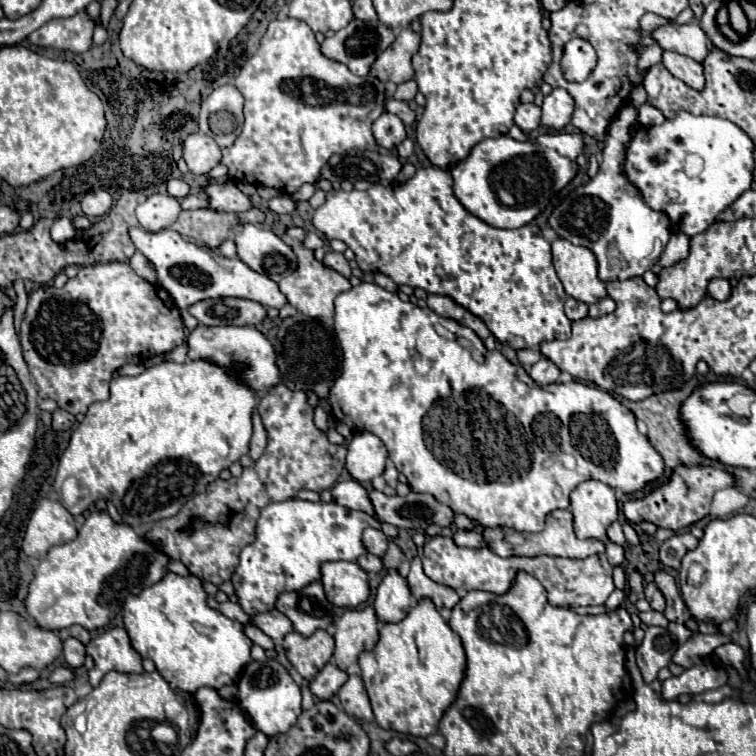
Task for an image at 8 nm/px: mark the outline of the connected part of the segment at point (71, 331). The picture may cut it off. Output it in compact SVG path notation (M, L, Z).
M99 263L80 267L78 275L69 279L60 293L52 285L44 285L30 295L26 315L20 325L20 343L30 373L38 385L40 397L50 397L60 409L80 415L96 401L110 397L108 383L116 369L126 363L144 363L154 355L164 355L184 343L184 323L180 309L172 303L170 295L136 275L128 263Z

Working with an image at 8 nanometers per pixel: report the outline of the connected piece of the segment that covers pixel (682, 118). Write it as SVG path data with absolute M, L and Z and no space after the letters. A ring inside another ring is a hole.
M680 111L678 117L672 121L664 121L658 127L640 127L634 133L626 151L624 173L628 181L632 181L632 185L640 189L650 209L664 211L674 227L692 237L712 225L720 211L724 211L734 199L738 199L744 191L750 189L754 167L752 149L754 143L750 141L750 137L732 121L704 115L696 117L688 111ZM724 153L736 153L736 163L732 163L732 159L728 159L728 155Z

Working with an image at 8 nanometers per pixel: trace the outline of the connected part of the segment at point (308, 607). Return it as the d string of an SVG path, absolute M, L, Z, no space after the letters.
M320 581L300 591L282 593L276 601L276 609L284 613L292 621L294 631L304 637L310 637L316 629L328 629L334 623L334 605L326 601Z

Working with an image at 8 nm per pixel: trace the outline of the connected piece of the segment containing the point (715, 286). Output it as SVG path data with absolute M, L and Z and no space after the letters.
M712 279L708 285L708 293L716 297L718 301L724 301L730 297L730 281L728 279Z

